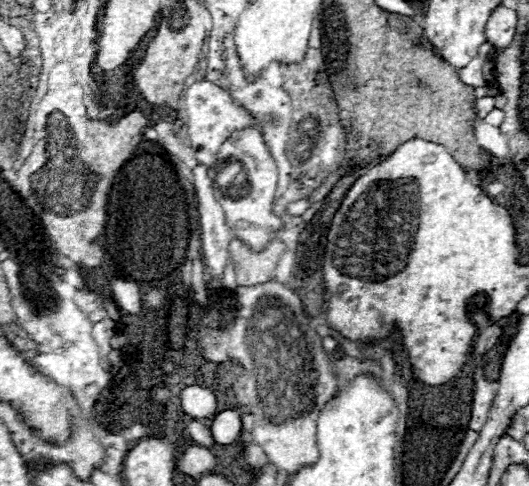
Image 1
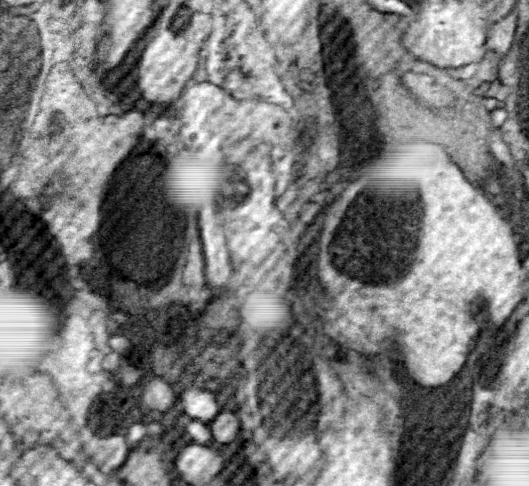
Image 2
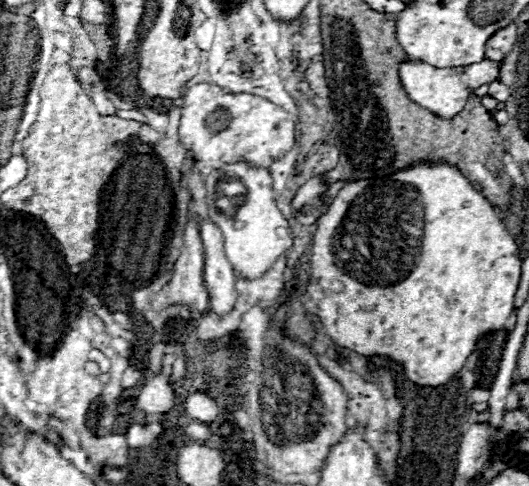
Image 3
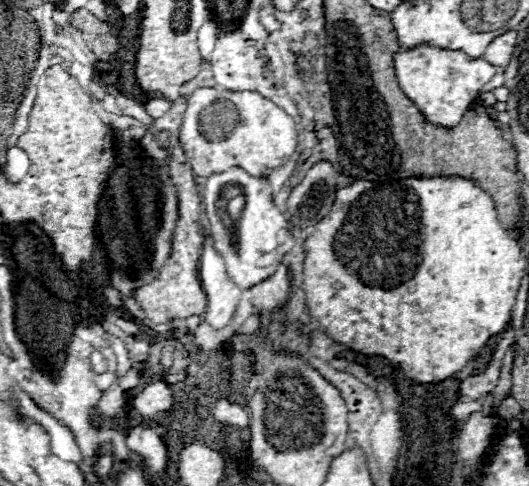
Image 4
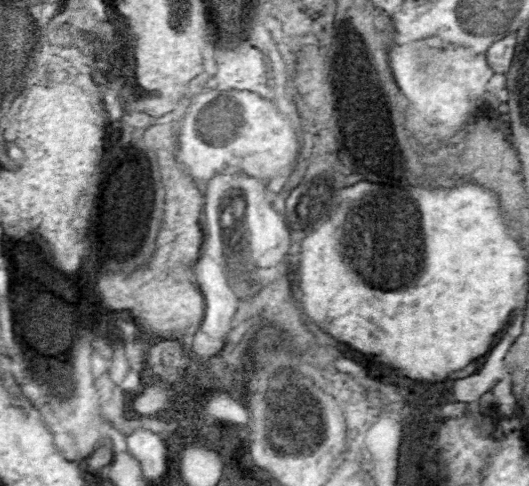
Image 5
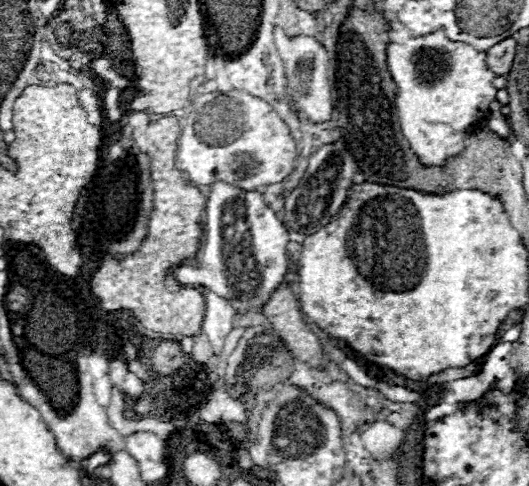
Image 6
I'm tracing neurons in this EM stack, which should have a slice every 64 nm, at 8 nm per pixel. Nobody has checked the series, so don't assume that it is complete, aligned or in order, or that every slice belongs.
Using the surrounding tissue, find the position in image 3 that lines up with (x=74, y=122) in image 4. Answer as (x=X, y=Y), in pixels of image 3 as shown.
(x=74, y=122)

